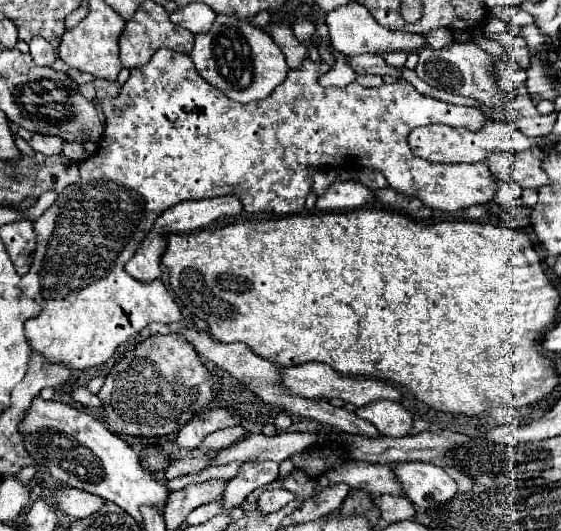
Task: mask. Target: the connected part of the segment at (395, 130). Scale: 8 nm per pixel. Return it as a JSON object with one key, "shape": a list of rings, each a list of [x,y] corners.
{"shape":[[[163,47],[163,49],[159,49],[159,51],[151,57],[151,61],[149,61],[147,65],[143,65],[143,67],[135,67],[135,69],[131,71],[131,77],[125,81],[125,85],[121,87],[121,93],[119,93],[117,97],[113,97],[111,101],[99,101],[99,105],[101,105],[101,109],[103,109],[103,115],[105,115],[105,133],[103,133],[103,137],[101,137],[101,141],[99,141],[99,149],[97,149],[97,153],[93,153],[89,159],[85,159],[85,161],[79,163],[79,171],[81,171],[79,181],[77,181],[75,185],[69,185],[69,187],[57,197],[57,201],[55,201],[55,203],[53,203],[53,205],[51,205],[51,207],[49,207],[49,209],[37,219],[37,221],[35,221],[37,249],[35,249],[35,253],[33,253],[33,265],[31,265],[29,273],[21,277],[21,283],[19,283],[21,291],[25,291],[27,297],[35,299],[35,301],[43,307],[43,311],[41,311],[35,319],[29,319],[29,321],[25,323],[25,335],[27,335],[27,339],[29,339],[31,349],[37,351],[37,353],[41,353],[41,355],[45,355],[45,357],[47,357],[49,361],[53,361],[53,363],[65,363],[65,365],[71,367],[71,369],[87,369],[87,367],[95,367],[95,365],[105,363],[105,361],[115,353],[115,349],[117,349],[119,345],[123,345],[131,335],[139,333],[143,327],[147,327],[147,325],[153,323],[153,321],[155,321],[155,323],[165,323],[165,325],[171,325],[171,323],[183,323],[185,329],[181,329],[181,331],[177,331],[177,333],[183,335],[183,337],[195,347],[195,351],[197,351],[201,357],[205,357],[207,361],[211,361],[211,363],[217,365],[219,369],[227,371],[227,373],[229,373],[231,377],[235,377],[241,385],[245,385],[247,389],[251,389],[261,401],[271,403],[271,405],[275,405],[275,407],[279,407],[279,409],[283,409],[283,411],[287,411],[287,413],[301,415],[301,417],[307,417],[307,419],[315,419],[315,421],[319,421],[319,423],[327,423],[327,425],[331,425],[331,427],[335,427],[335,429],[339,429],[339,431],[345,431],[345,433],[355,433],[355,435],[365,435],[365,437],[375,437],[375,435],[379,435],[379,431],[377,431],[371,423],[359,419],[355,413],[351,413],[351,411],[347,411],[347,409],[331,407],[325,399],[303,399],[303,397],[299,397],[299,395],[293,395],[289,389],[285,389],[285,387],[281,385],[281,365],[277,365],[277,363],[269,361],[269,359],[263,359],[263,357],[255,355],[255,353],[253,353],[247,345],[243,345],[243,343],[219,343],[219,341],[215,341],[207,331],[199,331],[199,329],[195,327],[195,323],[191,321],[191,317],[187,317],[187,315],[181,313],[179,305],[175,303],[175,299],[171,297],[171,293],[167,291],[167,287],[163,285],[161,279],[155,279],[155,281],[151,281],[151,283],[143,283],[143,281],[131,277],[131,275],[125,271],[125,263],[135,255],[135,251],[139,249],[141,241],[145,239],[145,235],[147,235],[149,229],[153,227],[155,219],[157,219],[165,209],[169,209],[169,207],[173,207],[173,205],[177,205],[177,203],[183,203],[183,201],[209,199],[209,197],[219,197],[219,195],[229,195],[229,193],[233,193],[233,195],[237,195],[237,197],[243,197],[241,201],[243,201],[243,209],[245,209],[247,213],[259,213],[259,211],[273,211],[273,213],[281,213],[281,215],[287,215],[287,213],[301,213],[303,207],[305,207],[303,203],[305,203],[305,199],[307,199],[307,193],[309,193],[309,189],[311,189],[311,177],[313,177],[313,173],[315,173],[317,169],[321,169],[321,167],[325,167],[325,165],[335,165],[335,167],[357,165],[357,167],[371,167],[373,171],[381,171],[381,173],[385,175],[385,179],[389,181],[389,185],[391,185],[397,193],[407,195],[407,197],[417,197],[425,207],[429,207],[429,209],[433,209],[433,211],[455,211],[455,209],[465,209],[465,207],[471,207],[471,205],[481,205],[481,203],[487,203],[487,201],[493,199],[493,195],[495,195],[495,177],[491,175],[491,171],[489,171],[489,167],[487,167],[485,163],[431,163],[431,161],[425,161],[425,159],[413,155],[413,151],[409,149],[409,143],[407,143],[409,133],[411,133],[415,127],[419,127],[419,125],[443,123],[443,125],[453,125],[453,127],[465,127],[465,129],[471,129],[471,131],[479,131],[479,129],[483,129],[483,125],[485,125],[485,121],[487,121],[487,117],[485,117],[479,109],[475,109],[475,107],[457,107],[457,105],[449,105],[449,103],[443,103],[443,101],[437,101],[437,99],[425,97],[425,95],[417,93],[417,89],[415,89],[409,81],[405,81],[405,79],[395,81],[395,83],[383,83],[383,85],[379,85],[379,87],[361,87],[357,81],[353,81],[353,83],[349,83],[349,85],[345,85],[345,87],[321,87],[317,79],[319,79],[323,73],[327,73],[329,69],[331,69],[329,63],[325,63],[325,61],[311,61],[311,59],[307,57],[307,59],[301,63],[301,67],[297,67],[297,69],[289,69],[289,71],[287,71],[287,79],[285,79],[285,81],[283,81],[283,83],[281,83],[281,85],[279,85],[279,87],[277,87],[267,99],[261,99],[261,101],[253,101],[253,103],[245,103],[245,105],[243,105],[243,103],[235,103],[235,101],[231,101],[225,93],[221,93],[219,89],[215,89],[211,83],[203,81],[203,79],[199,77],[199,73],[197,73],[197,69],[195,69],[195,65],[193,65],[193,61],[191,61],[189,55],[183,55],[183,53],[177,53],[177,51],[171,51],[171,49],[165,49],[165,47]]]}

